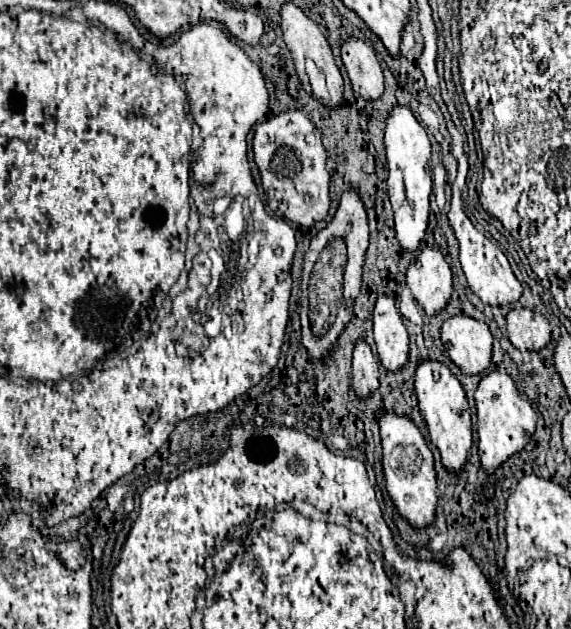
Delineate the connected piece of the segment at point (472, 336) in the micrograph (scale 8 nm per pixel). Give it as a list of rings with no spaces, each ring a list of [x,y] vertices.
[[[456,315],[442,325],[442,343],[456,367],[466,375],[488,369],[492,359],[492,333],[486,323]]]

